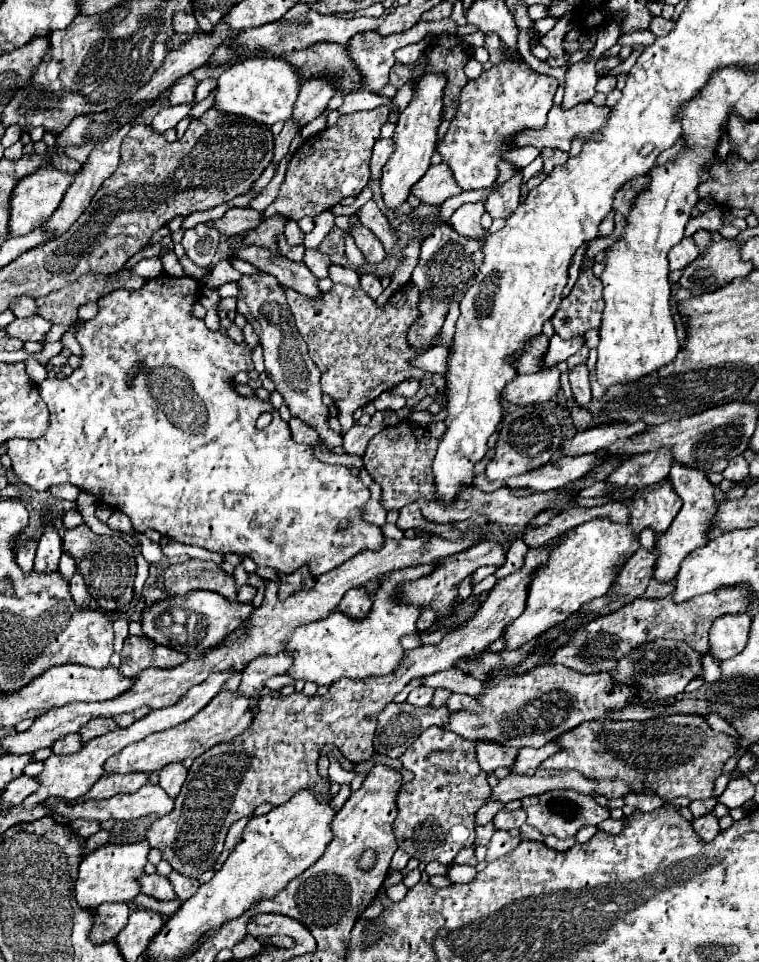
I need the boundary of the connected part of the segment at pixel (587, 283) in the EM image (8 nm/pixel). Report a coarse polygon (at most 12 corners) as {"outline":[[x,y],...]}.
{"outline":[[592,264],[552,316],[560,338],[598,328],[602,284]]}

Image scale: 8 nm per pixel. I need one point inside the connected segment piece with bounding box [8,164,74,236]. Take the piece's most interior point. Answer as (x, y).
(35, 197)

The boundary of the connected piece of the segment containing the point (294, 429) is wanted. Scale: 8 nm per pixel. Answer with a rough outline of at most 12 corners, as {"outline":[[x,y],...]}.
{"outline":[[288,422],[294,442],[318,445],[318,433],[304,422]]}

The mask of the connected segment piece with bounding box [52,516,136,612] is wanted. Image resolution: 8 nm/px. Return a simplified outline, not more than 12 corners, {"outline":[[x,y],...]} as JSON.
{"outline":[[54,518],[62,550],[76,560],[106,612],[134,598],[136,554],[120,538],[74,530]]}

